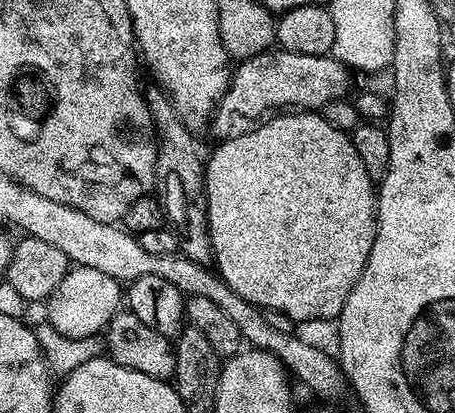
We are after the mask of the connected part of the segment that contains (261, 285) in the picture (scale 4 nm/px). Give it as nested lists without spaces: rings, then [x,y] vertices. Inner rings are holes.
[[[287,112],[282,116],[275,116],[272,122],[264,121],[262,124],[256,125],[247,133],[237,136],[236,138],[225,138],[218,143],[219,147],[212,152],[211,158],[206,159],[205,173],[207,175],[207,223],[209,224],[209,232],[211,233],[211,252],[213,255],[213,266],[220,278],[225,280],[225,284],[229,284],[229,288],[233,288],[233,292],[237,292],[237,296],[241,296],[245,300],[249,300],[255,306],[263,310],[276,310],[277,312],[285,312],[285,316],[289,316],[297,324],[303,322],[323,322],[326,318],[331,320],[338,319],[339,313],[345,308],[345,300],[349,296],[349,292],[357,284],[357,280],[363,275],[363,269],[367,267],[369,260],[369,252],[373,248],[373,240],[375,239],[375,212],[377,209],[377,190],[373,185],[369,172],[365,172],[365,164],[361,164],[361,156],[357,156],[357,148],[351,142],[351,135],[346,130],[338,130],[333,128],[333,124],[329,124],[329,120],[323,118],[319,112]]]

